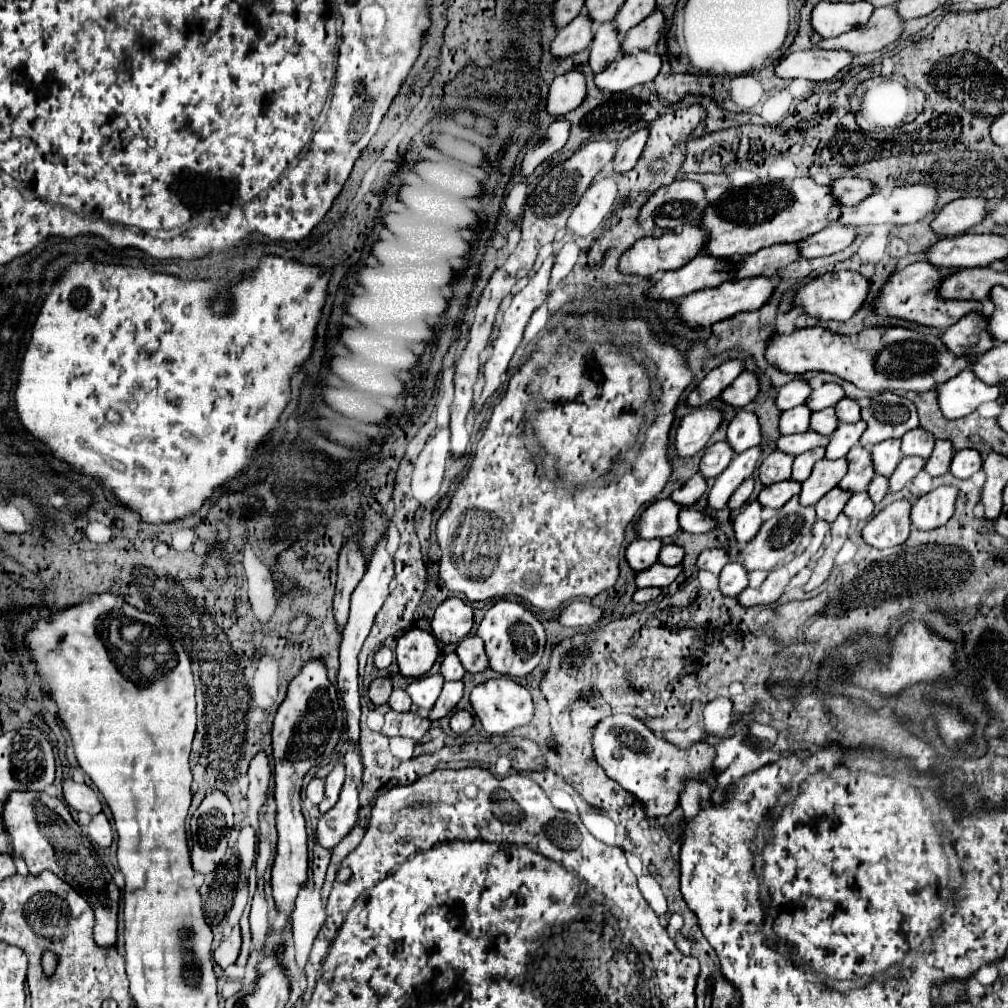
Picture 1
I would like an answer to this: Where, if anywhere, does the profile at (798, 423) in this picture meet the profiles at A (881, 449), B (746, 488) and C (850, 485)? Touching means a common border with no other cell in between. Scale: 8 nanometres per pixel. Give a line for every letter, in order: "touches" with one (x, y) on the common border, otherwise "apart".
A: apart
B: apart
C: apart

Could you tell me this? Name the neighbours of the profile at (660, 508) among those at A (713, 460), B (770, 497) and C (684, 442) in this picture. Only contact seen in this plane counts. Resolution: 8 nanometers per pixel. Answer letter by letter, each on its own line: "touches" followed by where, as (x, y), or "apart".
A: apart
B: apart
C: apart

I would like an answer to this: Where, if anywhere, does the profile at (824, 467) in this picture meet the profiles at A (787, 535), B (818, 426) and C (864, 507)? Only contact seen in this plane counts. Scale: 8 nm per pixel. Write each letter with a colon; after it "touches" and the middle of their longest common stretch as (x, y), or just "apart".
A: touches (803, 505)
B: apart
C: apart

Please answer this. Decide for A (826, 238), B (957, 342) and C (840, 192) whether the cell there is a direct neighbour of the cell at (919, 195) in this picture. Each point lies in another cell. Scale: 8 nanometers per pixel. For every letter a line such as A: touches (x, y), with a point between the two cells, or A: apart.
A: touches (844, 225)
B: apart
C: touches (865, 197)

